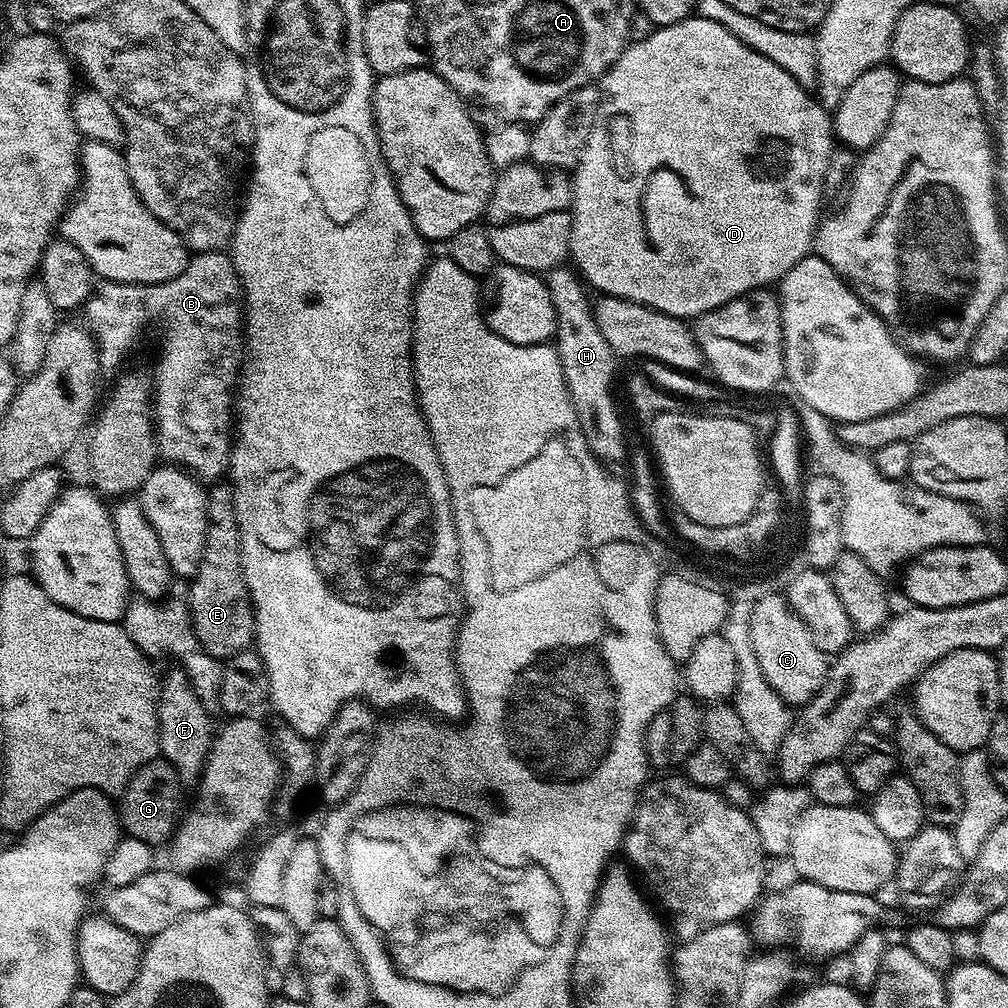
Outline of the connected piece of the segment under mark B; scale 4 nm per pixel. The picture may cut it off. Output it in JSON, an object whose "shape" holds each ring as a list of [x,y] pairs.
{"shape":[[[227,251],[193,255],[178,278],[157,284],[123,284],[113,280],[101,283],[89,296],[82,315],[96,342],[96,353],[100,355],[100,366],[104,370],[118,367],[124,355],[139,342],[140,335],[151,324],[160,324],[164,341],[156,360],[150,401],[159,455],[163,459],[165,456],[169,465],[183,466],[201,481],[219,481],[223,477],[220,475],[229,471],[232,459],[234,393],[240,379],[240,365],[244,363],[242,293],[231,255]]]}

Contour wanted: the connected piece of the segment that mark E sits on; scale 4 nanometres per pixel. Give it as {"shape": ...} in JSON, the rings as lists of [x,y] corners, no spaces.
{"shape":[[[216,482],[208,488],[206,502],[206,550],[202,554],[202,562],[198,566],[196,575],[191,577],[192,589],[186,592],[188,611],[192,617],[192,630],[198,642],[217,658],[227,658],[236,652],[245,651],[253,643],[256,631],[256,611],[252,609],[252,599],[246,586],[244,567],[242,566],[242,538],[240,537],[240,523],[236,513],[236,494],[228,482]]]}

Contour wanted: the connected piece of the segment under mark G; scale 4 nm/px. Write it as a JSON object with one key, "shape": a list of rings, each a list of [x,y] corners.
{"shape":[[[157,758],[132,775],[127,788],[118,800],[118,819],[120,827],[127,835],[138,838],[138,842],[146,842],[153,846],[167,845],[178,827],[180,808],[180,775],[174,770],[169,760]]]}

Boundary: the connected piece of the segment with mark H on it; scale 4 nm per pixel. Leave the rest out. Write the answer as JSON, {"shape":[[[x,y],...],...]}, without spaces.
{"shape":[[[561,266],[549,270],[546,283],[550,290],[550,302],[554,302],[556,311],[554,347],[560,356],[564,381],[588,449],[601,462],[620,460],[623,456],[625,459],[624,424],[620,421],[620,412],[616,409],[611,388],[618,357],[612,351],[610,342],[602,338],[602,330],[598,330],[593,301],[588,301],[588,296],[584,293],[585,281],[571,267]]]}

